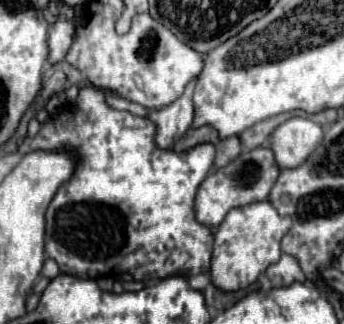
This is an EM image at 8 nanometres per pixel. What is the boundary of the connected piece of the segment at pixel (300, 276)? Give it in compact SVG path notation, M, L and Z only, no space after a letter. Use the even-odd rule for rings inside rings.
M282 255L278 263L270 265L266 269L266 277L270 279L272 287L286 287L286 285L292 285L292 283L304 283L304 273L300 269L300 263L294 259L294 257L288 257L288 255Z

